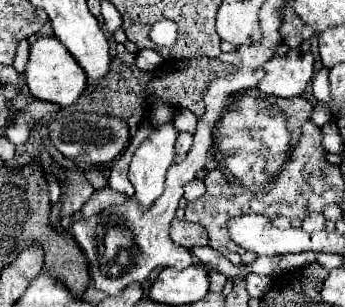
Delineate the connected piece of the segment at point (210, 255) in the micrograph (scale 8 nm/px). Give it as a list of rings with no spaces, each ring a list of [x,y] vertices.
[[[205,246],[205,248],[191,248],[191,254],[199,258],[199,262],[203,262],[205,266],[211,266],[211,268],[221,272],[227,278],[245,278],[247,276],[247,266],[241,264],[241,266],[233,265],[227,257],[223,254]]]

